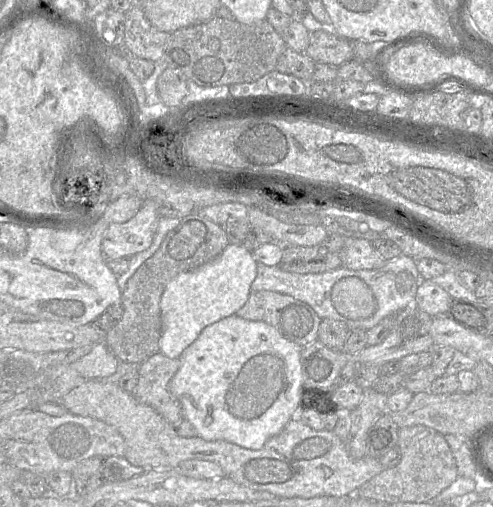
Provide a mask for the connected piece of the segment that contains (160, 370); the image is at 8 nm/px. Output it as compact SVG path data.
M158 352L139 364L139 379L133 395L135 398L157 411L169 424L176 425L183 420L183 409L180 402L171 394L169 383L180 366L179 358L169 358Z

